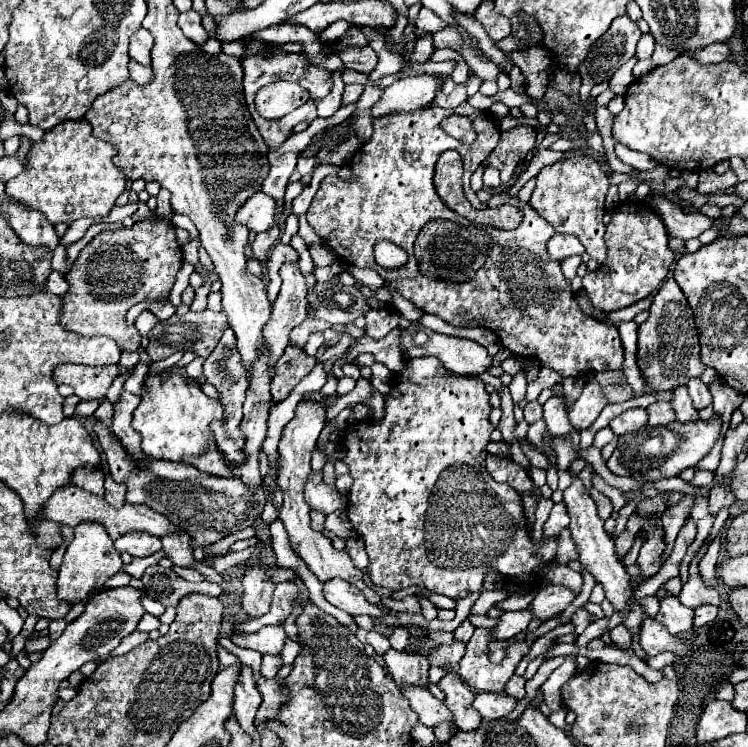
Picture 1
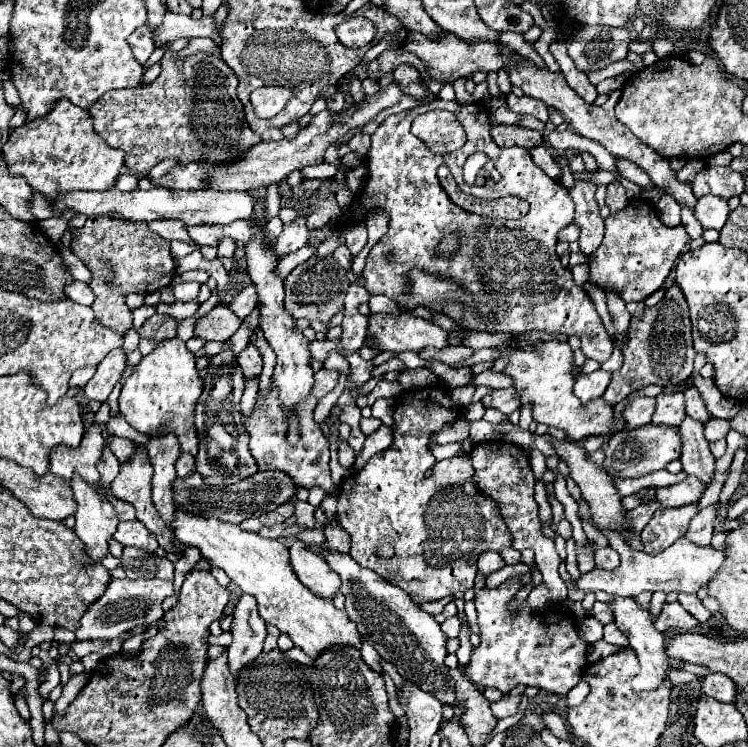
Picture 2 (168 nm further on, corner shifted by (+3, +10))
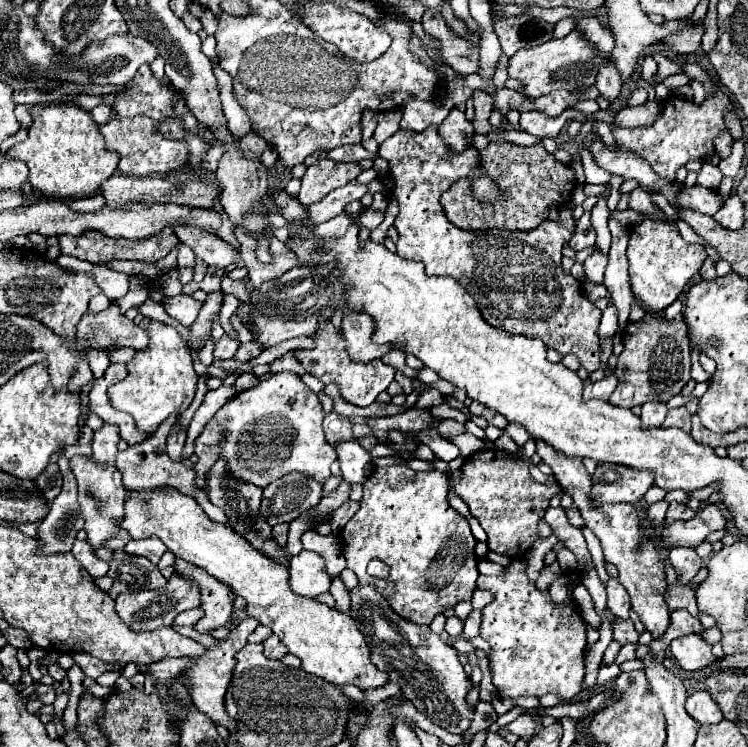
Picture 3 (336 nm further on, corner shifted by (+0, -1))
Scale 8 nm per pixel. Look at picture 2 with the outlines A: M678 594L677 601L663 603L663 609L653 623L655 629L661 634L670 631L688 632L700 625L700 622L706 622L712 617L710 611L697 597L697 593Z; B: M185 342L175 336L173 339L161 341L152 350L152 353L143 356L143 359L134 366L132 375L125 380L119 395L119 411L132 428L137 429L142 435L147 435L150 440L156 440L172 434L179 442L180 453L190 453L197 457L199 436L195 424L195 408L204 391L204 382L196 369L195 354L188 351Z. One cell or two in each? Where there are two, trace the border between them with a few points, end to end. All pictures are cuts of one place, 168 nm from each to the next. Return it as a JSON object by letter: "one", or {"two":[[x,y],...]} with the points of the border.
{"A":{"two":[[678,600],[684,608],[700,621]]},"B":"one"}

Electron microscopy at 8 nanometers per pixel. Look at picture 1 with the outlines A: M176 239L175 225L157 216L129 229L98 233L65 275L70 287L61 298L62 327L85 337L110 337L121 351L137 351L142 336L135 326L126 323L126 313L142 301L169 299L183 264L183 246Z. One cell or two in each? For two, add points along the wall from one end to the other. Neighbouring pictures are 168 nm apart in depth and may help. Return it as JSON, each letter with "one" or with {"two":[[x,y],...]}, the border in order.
{"A":"one"}

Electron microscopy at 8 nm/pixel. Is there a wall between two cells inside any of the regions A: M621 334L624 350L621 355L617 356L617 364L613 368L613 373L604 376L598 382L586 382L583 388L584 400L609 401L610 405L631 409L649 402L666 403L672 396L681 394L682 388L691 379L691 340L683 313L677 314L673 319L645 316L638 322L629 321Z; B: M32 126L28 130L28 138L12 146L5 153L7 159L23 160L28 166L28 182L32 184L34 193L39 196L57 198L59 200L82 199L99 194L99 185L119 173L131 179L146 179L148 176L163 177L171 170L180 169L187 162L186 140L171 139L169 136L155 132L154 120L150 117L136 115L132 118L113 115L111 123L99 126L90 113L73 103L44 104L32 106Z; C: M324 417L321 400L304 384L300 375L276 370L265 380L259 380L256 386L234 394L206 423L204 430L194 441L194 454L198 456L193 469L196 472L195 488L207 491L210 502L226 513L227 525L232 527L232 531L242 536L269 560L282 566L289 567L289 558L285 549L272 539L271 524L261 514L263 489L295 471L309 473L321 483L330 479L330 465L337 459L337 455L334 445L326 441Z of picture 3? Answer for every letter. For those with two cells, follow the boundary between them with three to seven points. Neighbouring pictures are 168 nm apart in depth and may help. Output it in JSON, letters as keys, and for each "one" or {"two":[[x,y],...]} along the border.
{"A":{"two":[[613,372],[617,383],[608,396],[609,400]]},"B":{"two":[[99,126],[105,146],[118,155],[116,169],[118,171]]},"C":{"two":[[262,489],[230,476],[219,459],[209,473],[207,490]]}}

